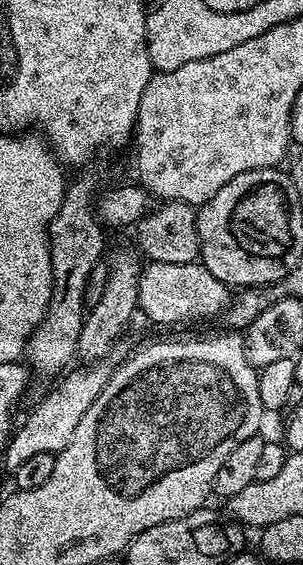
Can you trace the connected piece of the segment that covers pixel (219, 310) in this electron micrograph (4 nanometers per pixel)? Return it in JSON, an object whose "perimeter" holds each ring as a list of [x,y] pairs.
{"perimeter":[[[200,261],[187,264],[149,262],[141,276],[137,305],[140,313],[145,313],[155,325],[177,326],[180,322],[193,322],[196,318],[224,315],[231,305],[231,290],[215,280]]]}

